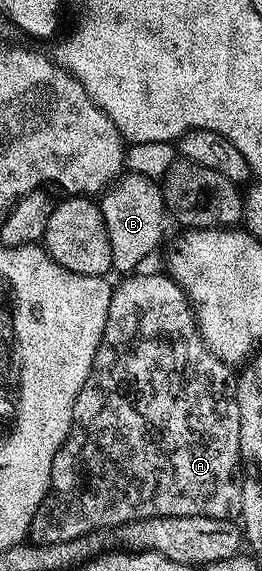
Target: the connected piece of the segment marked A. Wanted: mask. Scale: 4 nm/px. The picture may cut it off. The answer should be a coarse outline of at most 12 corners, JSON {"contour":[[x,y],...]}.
{"contour":[[127,275],[30,540],[238,518],[237,373]]}

